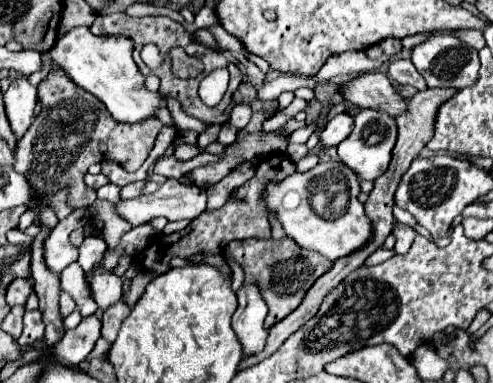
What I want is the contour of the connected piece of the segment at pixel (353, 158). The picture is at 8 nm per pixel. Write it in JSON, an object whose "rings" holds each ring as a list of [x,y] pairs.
{"rings":[[[361,110],[355,116],[355,128],[349,134],[349,138],[345,142],[341,142],[337,146],[339,158],[345,166],[349,166],[353,172],[357,172],[357,176],[361,180],[369,180],[375,182],[389,166],[391,162],[391,150],[393,144],[397,140],[397,124],[395,118],[389,116],[387,112],[381,110]]]}

